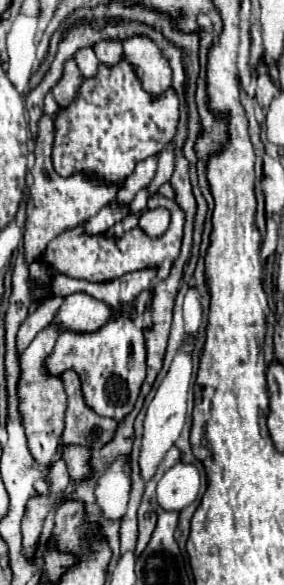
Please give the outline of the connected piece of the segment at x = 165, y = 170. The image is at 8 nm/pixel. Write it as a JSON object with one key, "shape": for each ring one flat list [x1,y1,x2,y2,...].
{"shape":[[170,143,168,149,164,149,160,153,160,157,158,157,158,171,156,171,156,177,150,183,150,195,154,195,158,191,158,187,172,177,172,173,174,173,174,159,176,159,174,157,174,143]]}

